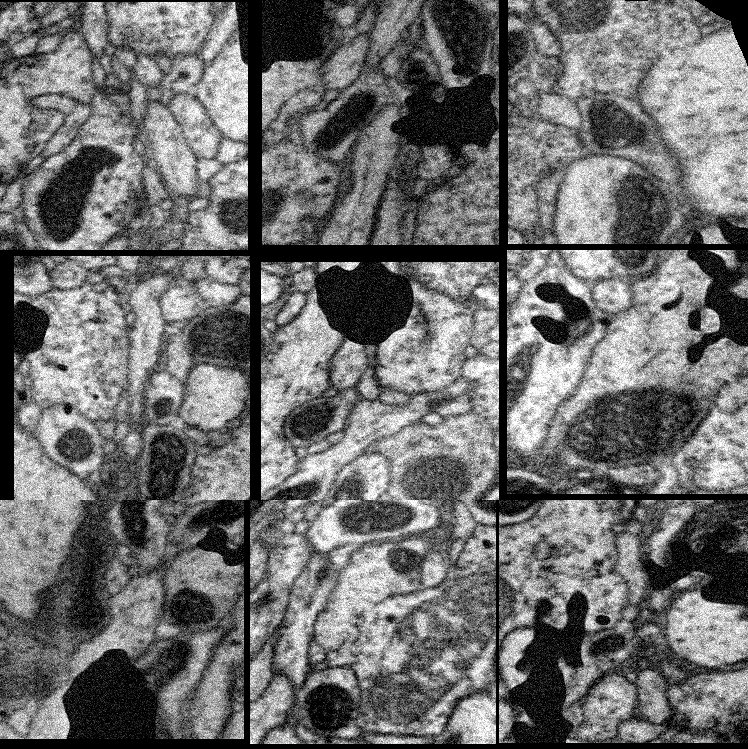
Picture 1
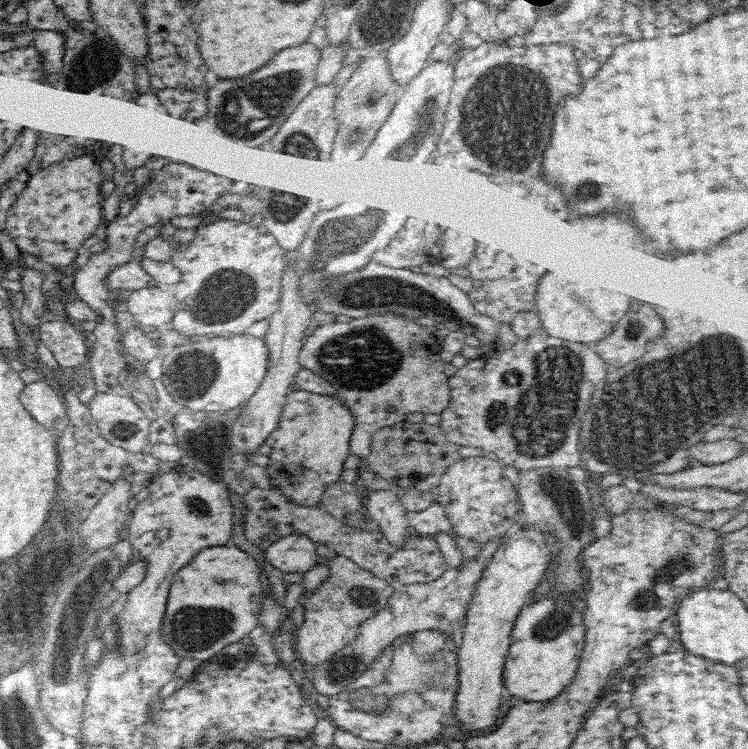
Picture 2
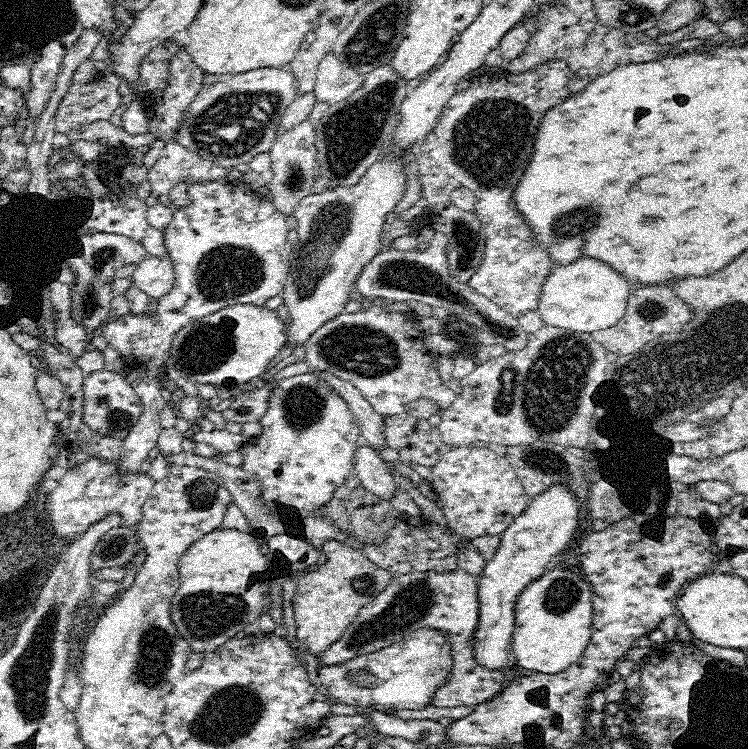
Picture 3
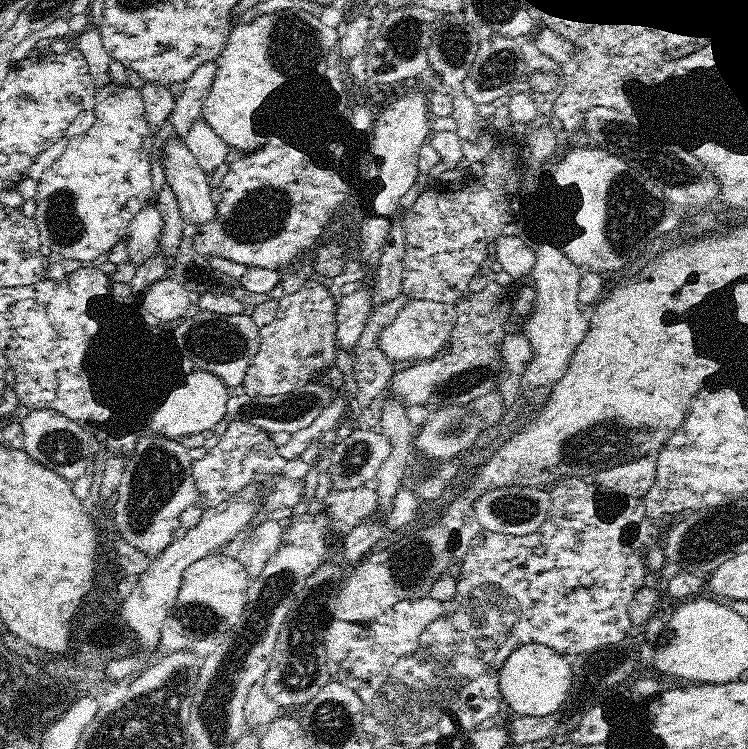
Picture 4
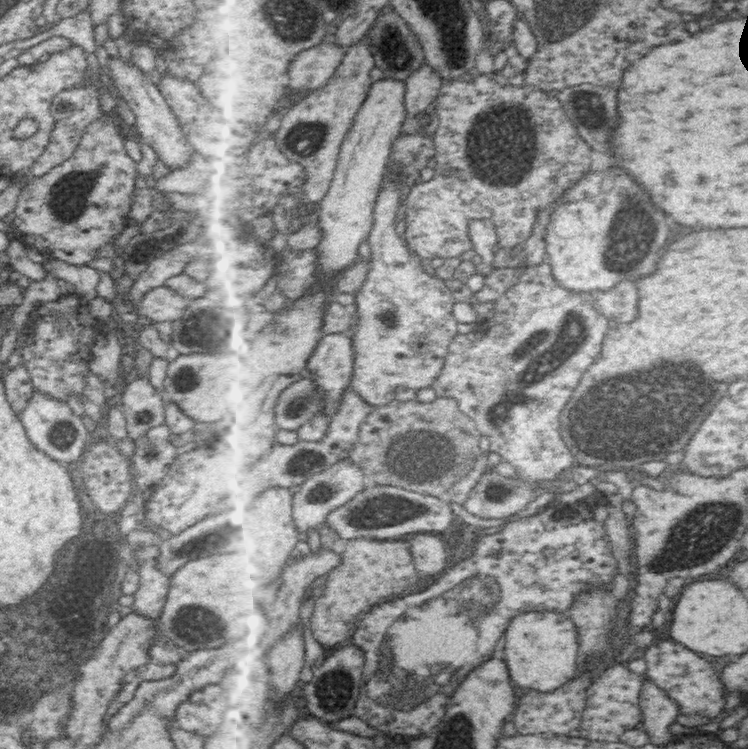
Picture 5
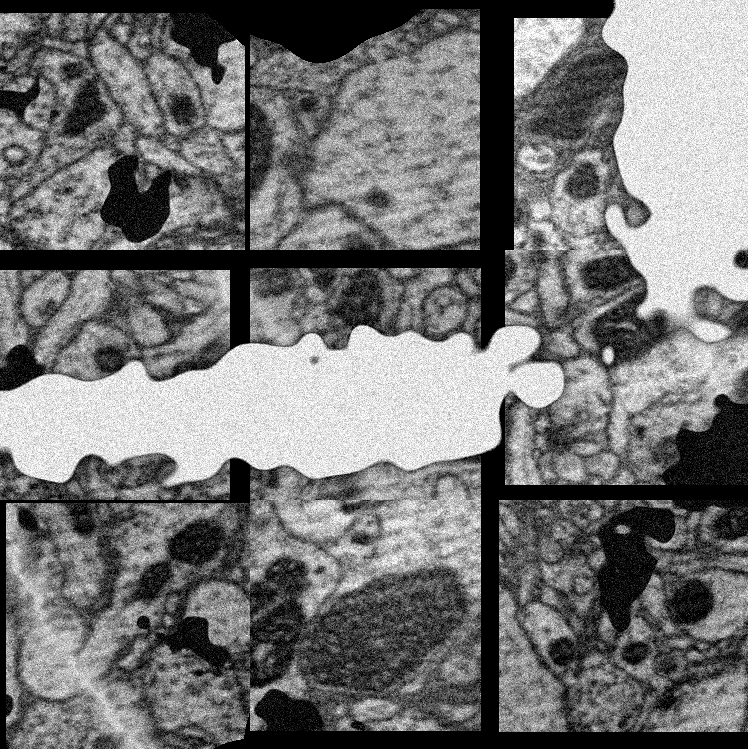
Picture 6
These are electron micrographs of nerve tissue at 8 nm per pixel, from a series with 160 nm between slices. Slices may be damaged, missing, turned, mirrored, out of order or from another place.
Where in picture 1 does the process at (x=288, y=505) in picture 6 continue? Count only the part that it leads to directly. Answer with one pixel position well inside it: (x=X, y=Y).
(x=611, y=217)

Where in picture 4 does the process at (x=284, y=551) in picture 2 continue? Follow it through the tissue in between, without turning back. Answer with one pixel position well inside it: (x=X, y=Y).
(x=355, y=460)

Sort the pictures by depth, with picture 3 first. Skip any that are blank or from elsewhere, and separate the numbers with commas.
3, 2, 6, 5, 1, 4

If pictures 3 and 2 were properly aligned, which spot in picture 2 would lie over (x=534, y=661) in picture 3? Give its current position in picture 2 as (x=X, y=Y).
(x=527, y=682)

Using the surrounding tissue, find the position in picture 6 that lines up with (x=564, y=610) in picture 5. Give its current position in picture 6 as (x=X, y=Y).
(x=65, y=616)

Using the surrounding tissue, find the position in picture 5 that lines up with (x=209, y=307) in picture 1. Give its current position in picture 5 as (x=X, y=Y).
(x=196, y=310)

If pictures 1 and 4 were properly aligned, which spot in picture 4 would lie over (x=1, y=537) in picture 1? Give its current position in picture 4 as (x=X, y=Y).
(x=7, y=548)

